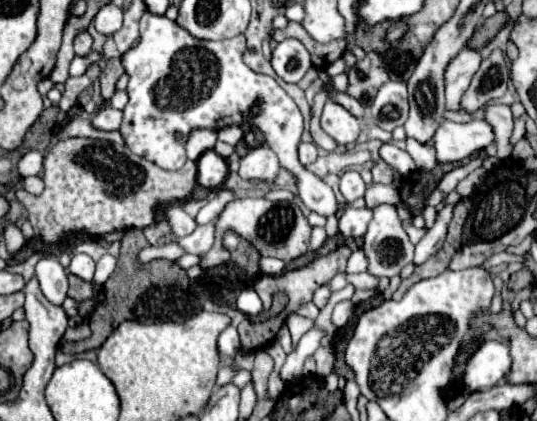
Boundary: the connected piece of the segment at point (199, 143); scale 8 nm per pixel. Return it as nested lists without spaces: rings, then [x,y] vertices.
[[[195,129],[189,135],[189,141],[187,141],[187,157],[191,161],[197,161],[205,151],[213,149],[215,141],[217,141],[215,131],[211,131],[211,129]]]

